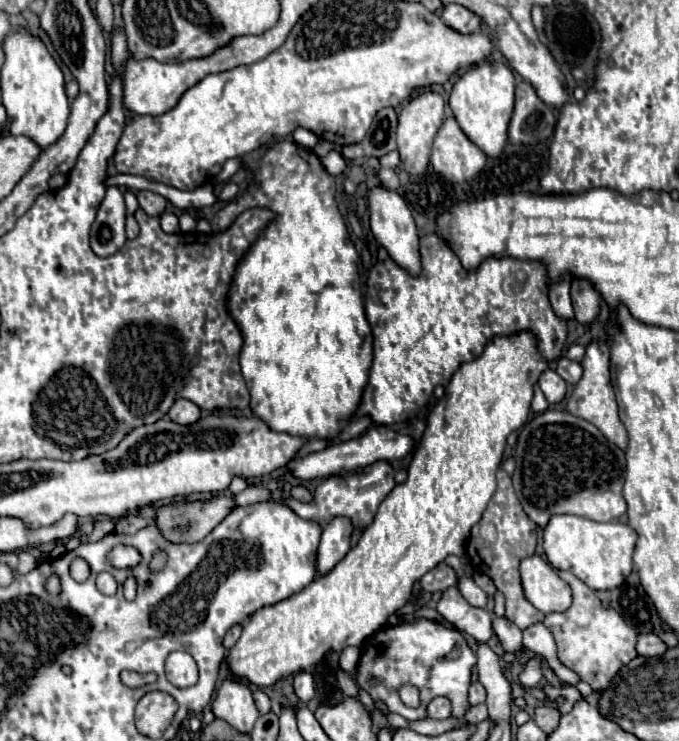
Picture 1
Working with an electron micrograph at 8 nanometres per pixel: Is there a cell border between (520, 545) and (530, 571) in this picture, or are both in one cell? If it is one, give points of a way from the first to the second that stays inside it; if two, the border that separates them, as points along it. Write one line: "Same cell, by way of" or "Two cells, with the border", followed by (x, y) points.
Two cells, with the border (536, 554), (525, 558), (520, 563), (520, 577), (525, 598), (537, 610), (546, 615)

